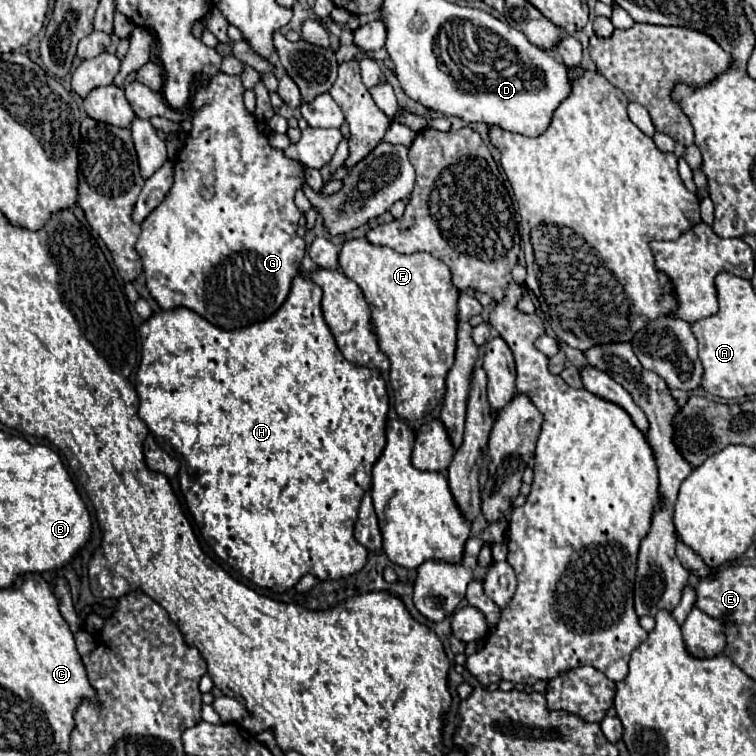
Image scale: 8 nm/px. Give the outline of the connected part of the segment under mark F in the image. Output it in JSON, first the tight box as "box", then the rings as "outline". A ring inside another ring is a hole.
{"box":[338,239,458,421],"outline":[[[350,239],[342,245],[338,255],[338,269],[344,271],[360,289],[370,307],[372,329],[378,347],[390,359],[390,385],[394,389],[396,413],[406,421],[426,417],[444,397],[444,377],[454,363],[456,325],[458,325],[458,289],[450,281],[450,269],[430,253],[402,255],[390,247],[372,245],[368,239]]]}

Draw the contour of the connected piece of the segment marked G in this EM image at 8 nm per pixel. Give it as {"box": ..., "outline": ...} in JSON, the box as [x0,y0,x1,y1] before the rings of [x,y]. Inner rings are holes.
{"box":[136,73,304,331],"outline":[[[218,73],[214,79],[210,79],[210,83],[206,87],[200,87],[196,91],[192,107],[194,109],[198,107],[198,111],[192,117],[192,133],[188,135],[186,145],[174,165],[174,185],[170,189],[170,195],[142,221],[142,233],[136,241],[136,251],[144,263],[146,287],[150,291],[150,295],[156,299],[156,303],[166,311],[176,309],[176,307],[192,309],[194,313],[198,313],[212,325],[226,329],[226,331],[242,329],[242,327],[248,327],[248,325],[254,325],[254,323],[260,323],[260,321],[266,321],[268,317],[272,317],[288,299],[292,279],[300,273],[300,261],[304,257],[304,239],[296,235],[298,219],[302,217],[302,213],[294,205],[294,193],[302,187],[302,165],[284,157],[282,151],[272,149],[268,145],[268,139],[256,131],[256,119],[246,111],[242,99],[244,99],[244,87],[242,87],[242,81],[238,75]]]}

